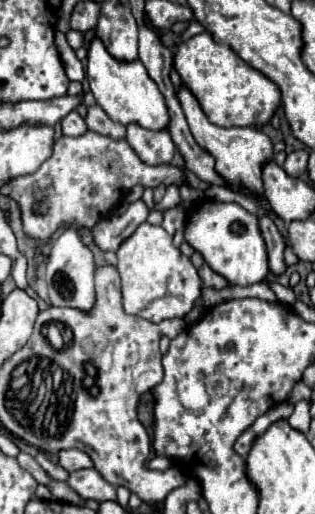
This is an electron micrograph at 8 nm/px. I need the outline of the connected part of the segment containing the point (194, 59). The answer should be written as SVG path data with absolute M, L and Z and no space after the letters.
M202 32L182 42L174 54L174 68L184 86L196 96L208 120L216 126L264 126L280 106L280 88L244 62L228 44L214 42L210 32Z

